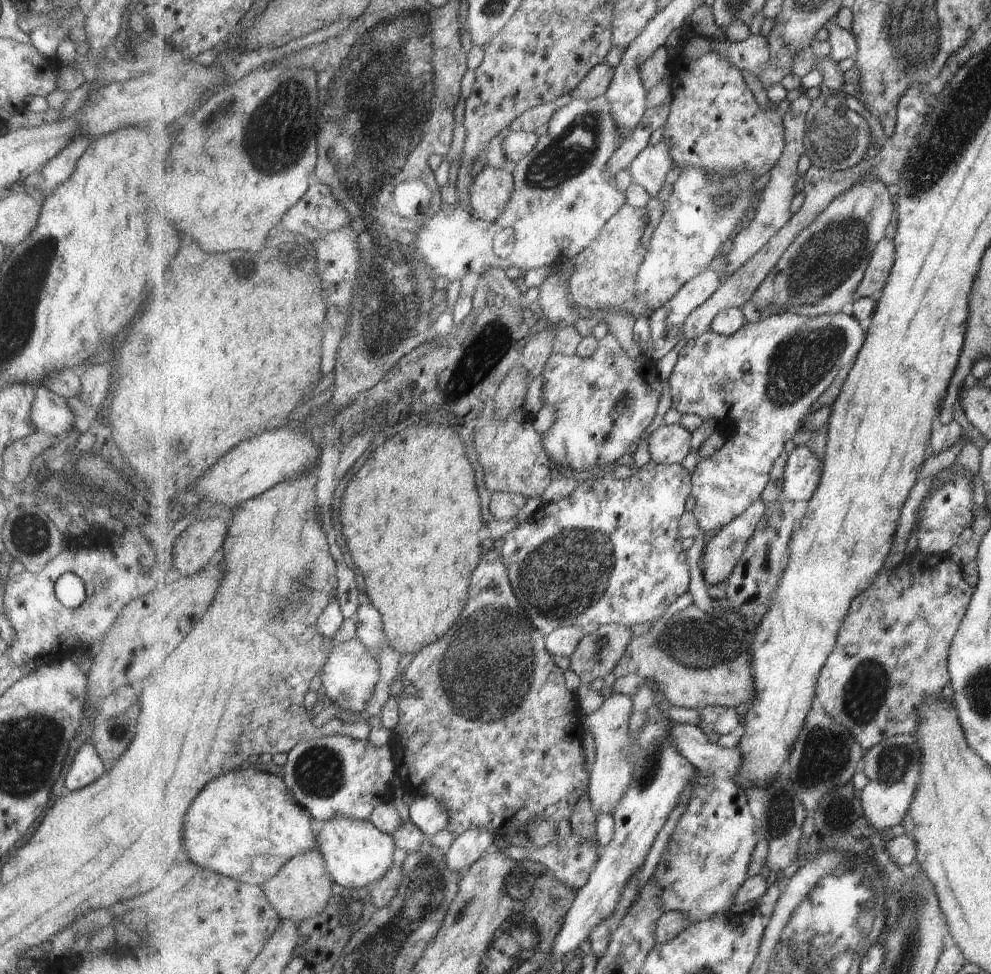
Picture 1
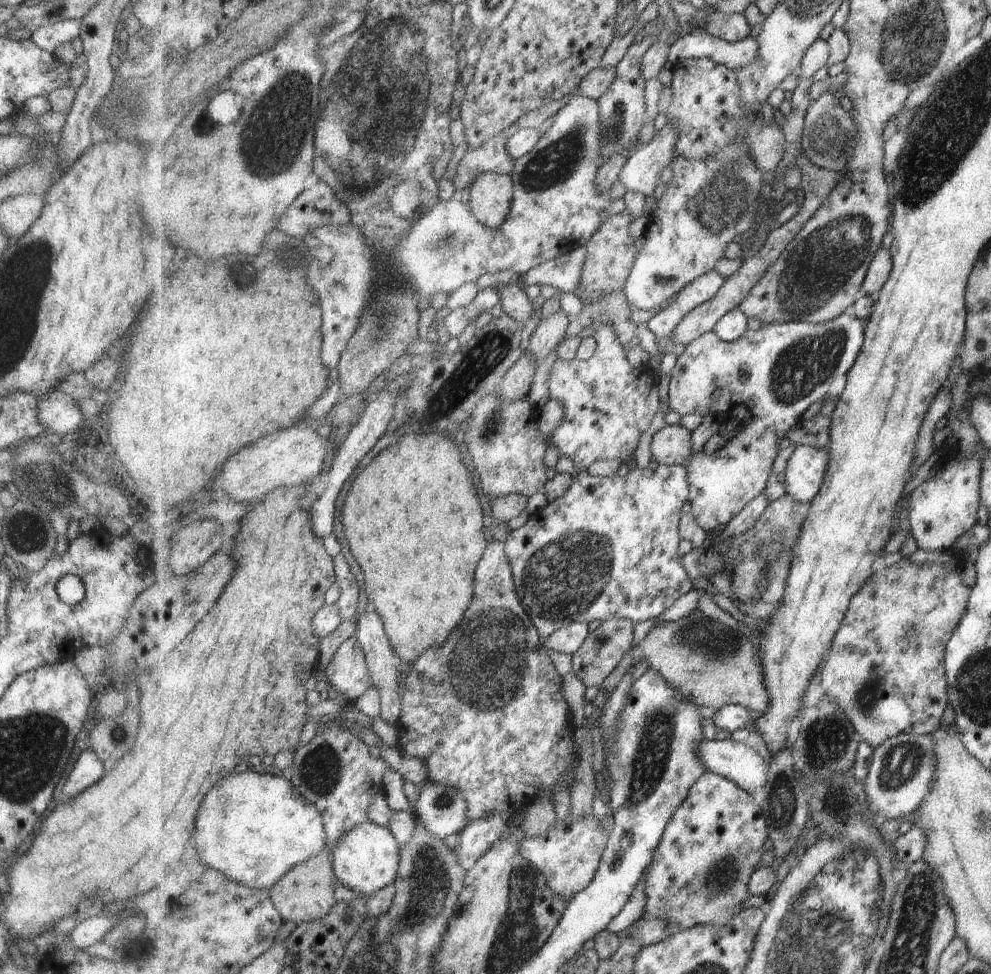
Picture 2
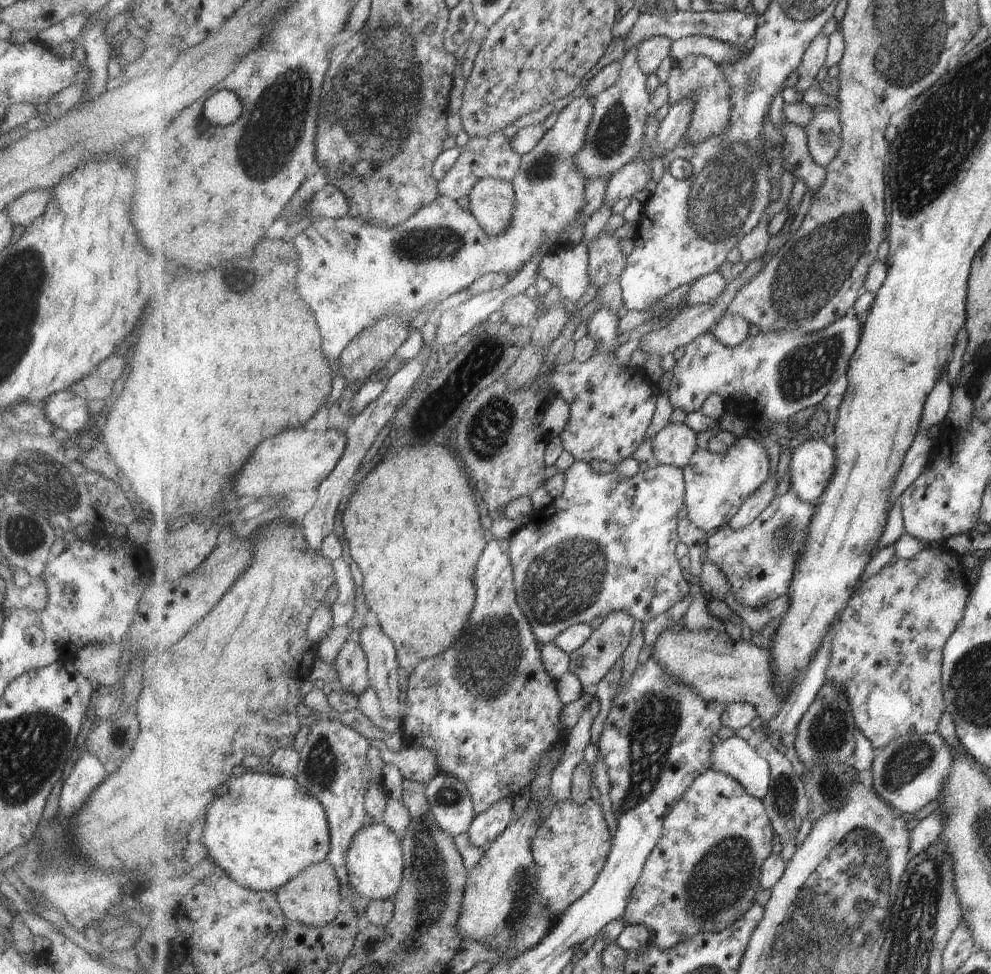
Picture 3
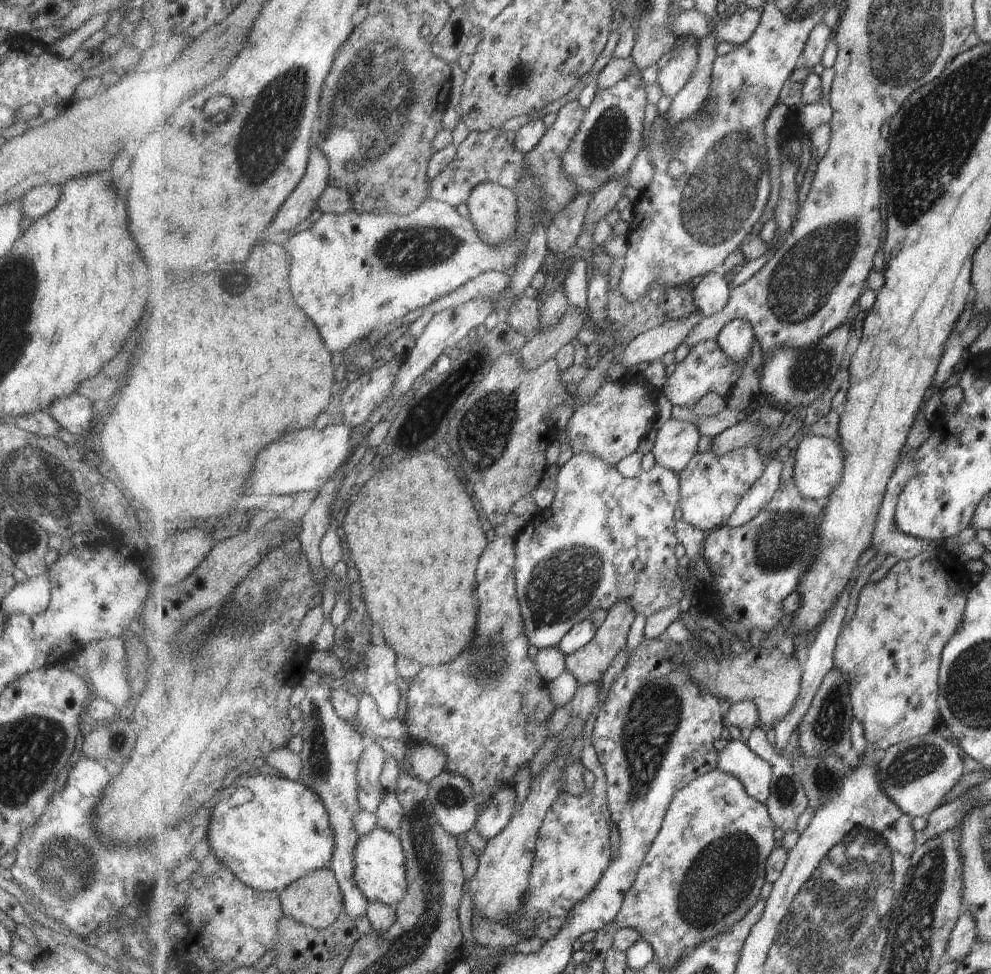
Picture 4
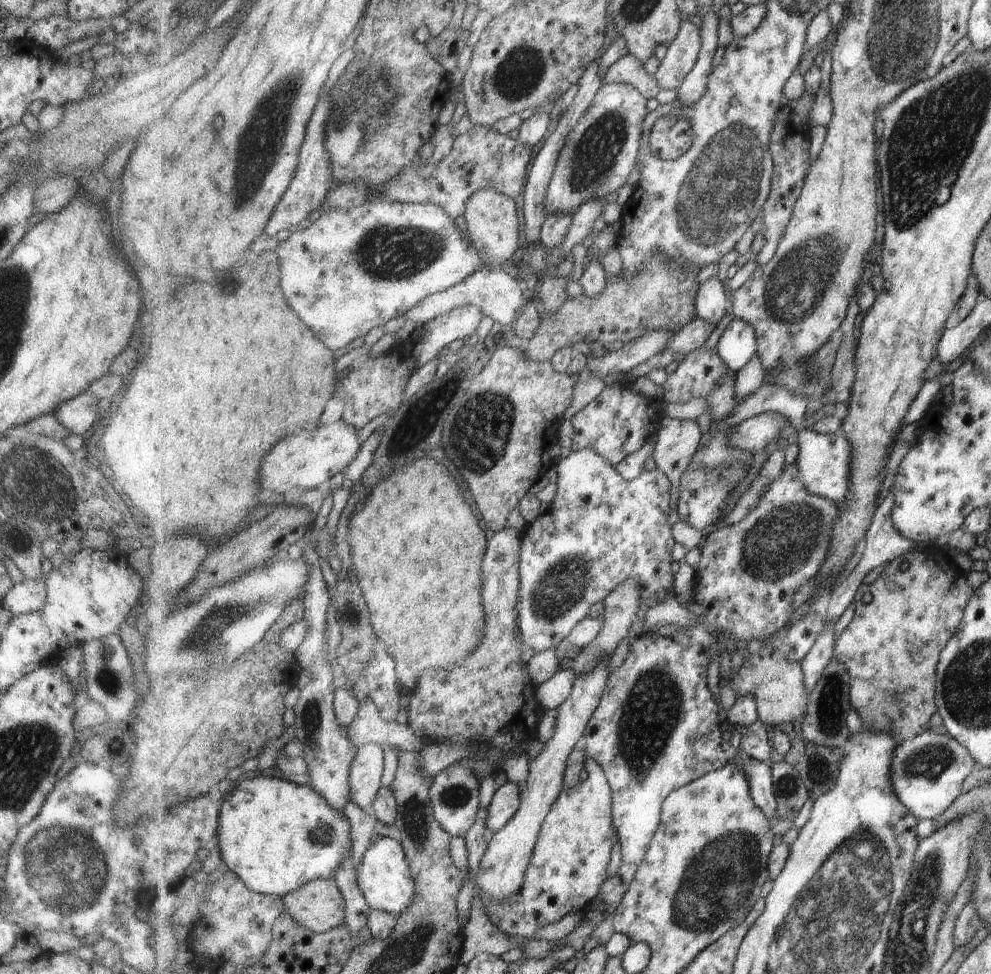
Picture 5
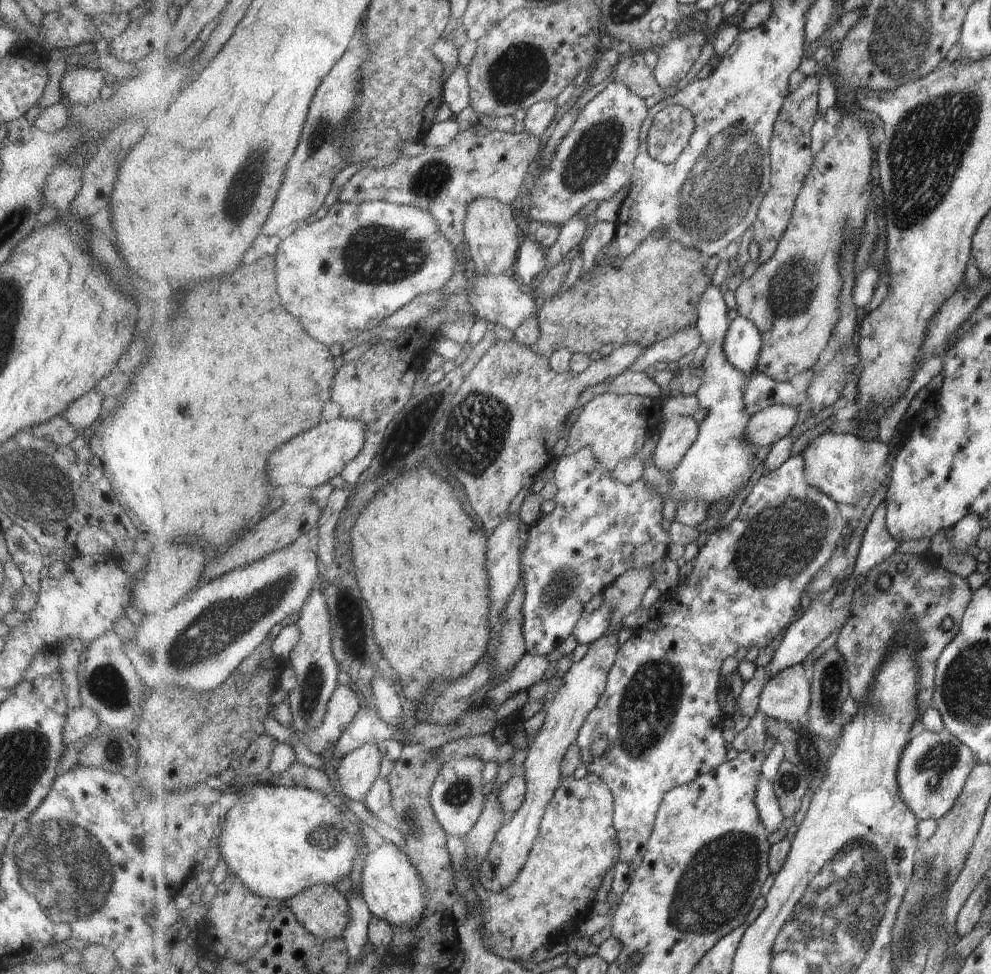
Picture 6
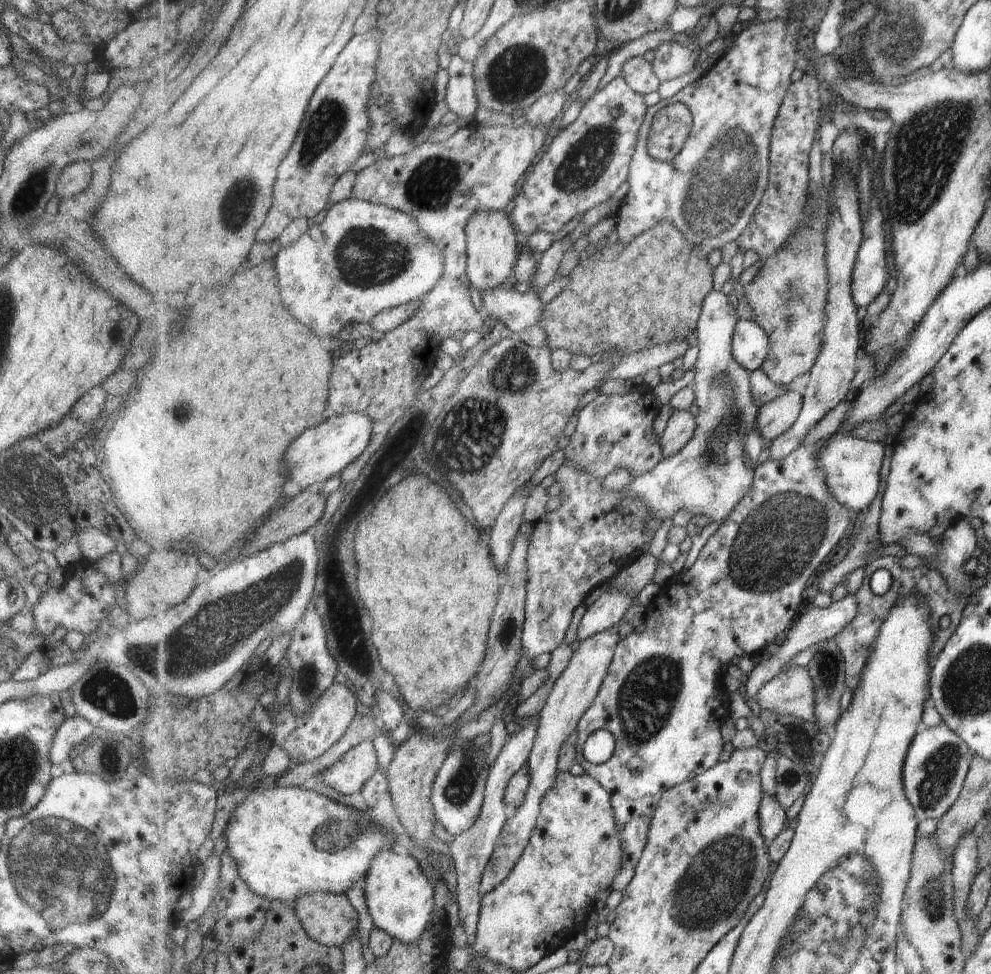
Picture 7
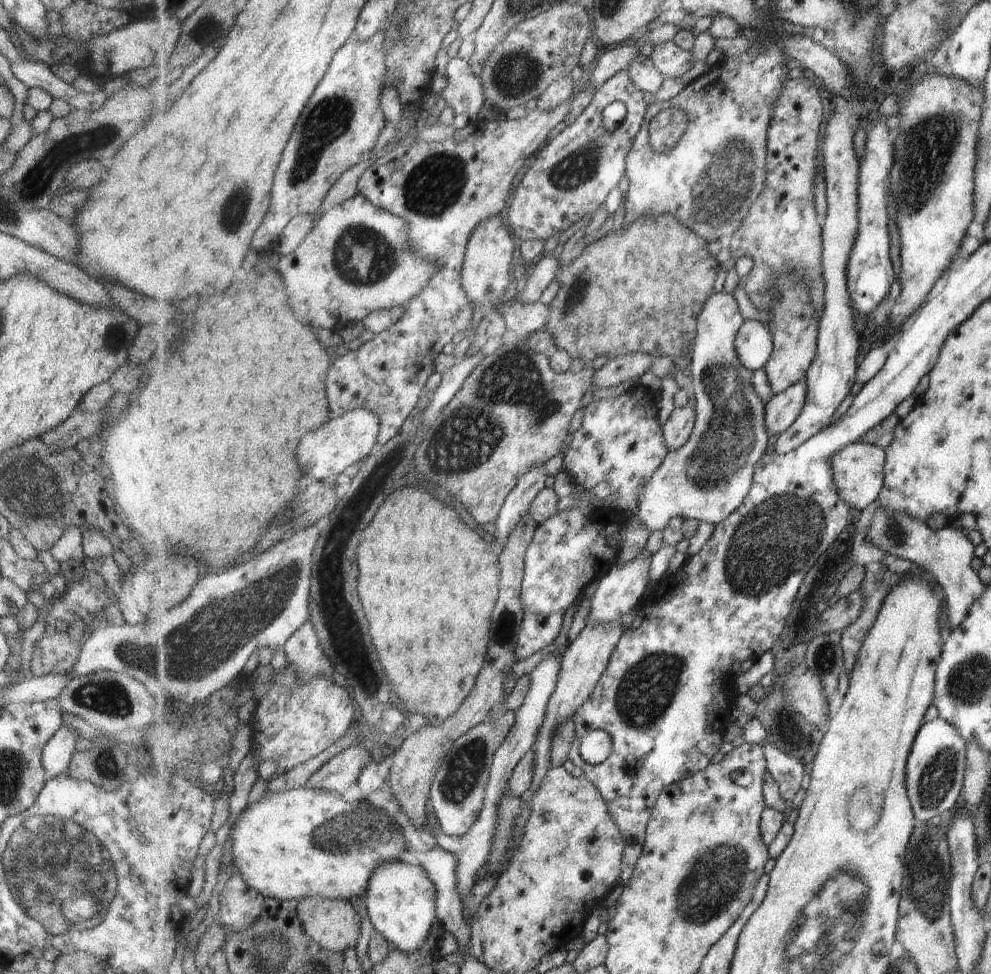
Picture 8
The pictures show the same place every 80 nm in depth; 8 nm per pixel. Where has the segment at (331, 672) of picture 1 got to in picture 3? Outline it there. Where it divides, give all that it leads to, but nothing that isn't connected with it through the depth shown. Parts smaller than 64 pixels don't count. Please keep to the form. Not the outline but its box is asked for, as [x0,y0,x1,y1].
[333,637,372,696]

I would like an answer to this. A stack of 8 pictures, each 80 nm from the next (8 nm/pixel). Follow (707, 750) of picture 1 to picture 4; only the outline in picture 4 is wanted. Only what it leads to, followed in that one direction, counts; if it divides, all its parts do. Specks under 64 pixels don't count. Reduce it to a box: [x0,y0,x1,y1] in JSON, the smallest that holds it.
[718,741,772,804]

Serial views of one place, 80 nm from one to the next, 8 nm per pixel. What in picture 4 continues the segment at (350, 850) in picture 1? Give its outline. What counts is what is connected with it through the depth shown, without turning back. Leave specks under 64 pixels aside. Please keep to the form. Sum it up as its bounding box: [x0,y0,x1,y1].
[355,826,410,908]

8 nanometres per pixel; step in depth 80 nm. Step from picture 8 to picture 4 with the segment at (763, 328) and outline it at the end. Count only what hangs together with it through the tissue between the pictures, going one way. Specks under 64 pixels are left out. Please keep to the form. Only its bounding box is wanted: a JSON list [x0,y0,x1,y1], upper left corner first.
[716,319,755,362]

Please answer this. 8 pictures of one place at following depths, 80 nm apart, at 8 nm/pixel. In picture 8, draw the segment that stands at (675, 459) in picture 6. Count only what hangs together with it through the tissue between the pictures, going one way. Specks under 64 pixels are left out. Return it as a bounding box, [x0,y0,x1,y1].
[663,406,698,451]

